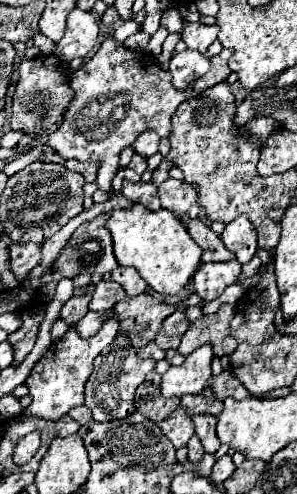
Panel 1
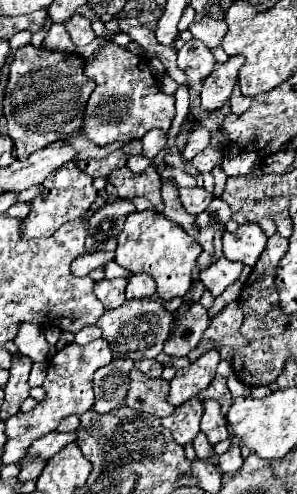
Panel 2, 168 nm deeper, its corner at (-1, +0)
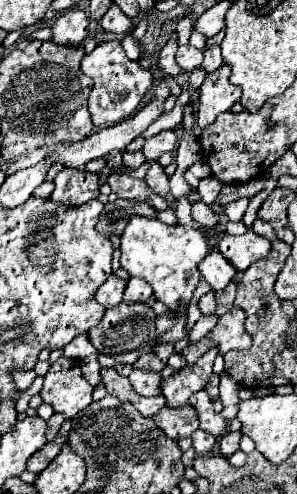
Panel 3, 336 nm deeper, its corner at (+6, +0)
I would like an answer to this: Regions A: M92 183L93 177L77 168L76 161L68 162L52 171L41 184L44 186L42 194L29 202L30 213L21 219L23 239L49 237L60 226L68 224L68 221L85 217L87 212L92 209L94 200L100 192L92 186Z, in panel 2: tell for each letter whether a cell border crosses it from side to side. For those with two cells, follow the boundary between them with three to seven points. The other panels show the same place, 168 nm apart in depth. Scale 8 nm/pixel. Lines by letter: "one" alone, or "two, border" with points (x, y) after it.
A: one

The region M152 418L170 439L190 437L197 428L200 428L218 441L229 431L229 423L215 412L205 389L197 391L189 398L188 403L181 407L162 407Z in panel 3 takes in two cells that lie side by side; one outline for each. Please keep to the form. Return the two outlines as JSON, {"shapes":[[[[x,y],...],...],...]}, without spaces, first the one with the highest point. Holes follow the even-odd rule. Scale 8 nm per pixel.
{"shapes":[[[[205,389],[197,391],[189,398],[188,403],[197,410],[199,428],[213,435],[217,441],[225,435],[225,432],[229,431],[229,423],[223,416],[215,412],[211,398]]],[[[189,403],[175,408],[162,407],[152,418],[166,437],[176,440],[190,437],[200,424],[197,410]]]]}

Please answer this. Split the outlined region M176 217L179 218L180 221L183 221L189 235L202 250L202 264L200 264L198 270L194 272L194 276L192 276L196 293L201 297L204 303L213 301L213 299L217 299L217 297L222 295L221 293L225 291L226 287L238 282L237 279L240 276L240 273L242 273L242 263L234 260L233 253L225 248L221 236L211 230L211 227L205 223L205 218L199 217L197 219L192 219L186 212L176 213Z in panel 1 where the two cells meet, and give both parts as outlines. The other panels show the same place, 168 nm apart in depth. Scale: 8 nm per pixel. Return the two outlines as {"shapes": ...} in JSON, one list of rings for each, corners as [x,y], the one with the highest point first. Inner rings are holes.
{"shapes":[[[[186,212],[176,213],[176,217],[183,221],[193,241],[201,247],[202,264],[234,260],[233,253],[225,248],[221,236],[211,230],[205,218],[192,219]]],[[[236,260],[200,264],[192,276],[197,295],[204,303],[217,299],[226,287],[238,282],[241,266]]]]}

